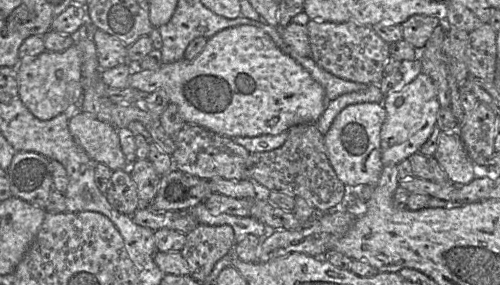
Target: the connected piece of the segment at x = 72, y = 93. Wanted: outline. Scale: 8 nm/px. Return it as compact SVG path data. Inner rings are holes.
M76 44L63 52L45 50L32 59L20 61L16 70L18 98L37 119L51 120L69 107L79 107L82 98L82 53Z

